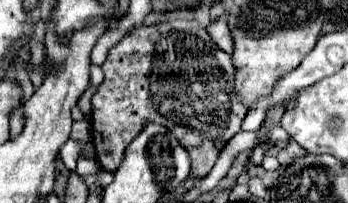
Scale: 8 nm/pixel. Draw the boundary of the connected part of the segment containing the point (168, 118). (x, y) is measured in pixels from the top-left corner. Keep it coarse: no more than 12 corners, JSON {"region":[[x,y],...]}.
{"region":[[197,20],[109,50],[91,140],[109,172],[145,118],[207,176],[247,110]]}

